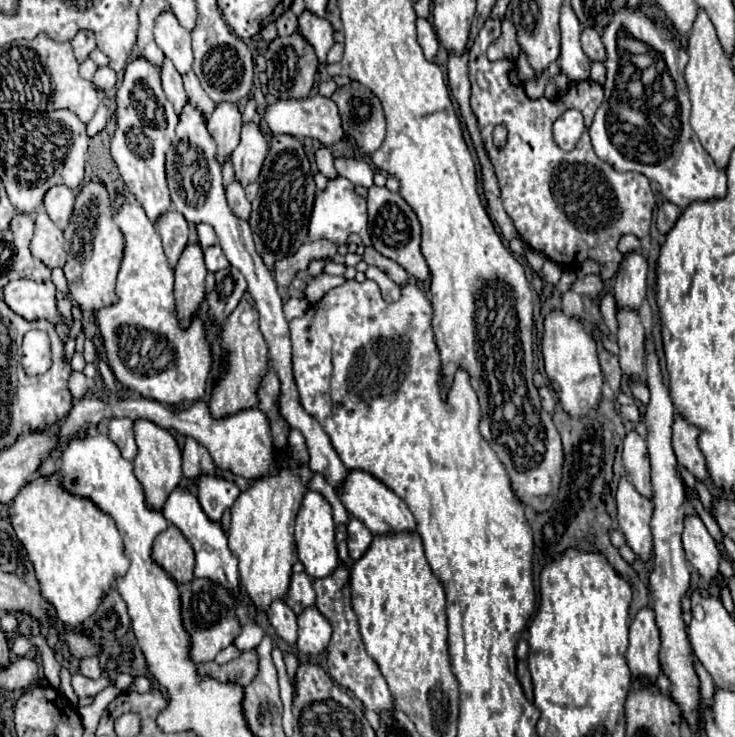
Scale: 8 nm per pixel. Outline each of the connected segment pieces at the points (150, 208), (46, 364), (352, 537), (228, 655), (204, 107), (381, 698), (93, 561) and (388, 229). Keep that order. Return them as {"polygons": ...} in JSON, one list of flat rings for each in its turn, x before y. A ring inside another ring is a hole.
{"polygons":[[[145,56,129,60,125,76,115,94,115,134,111,140,111,156,119,168,127,190,147,212,149,220,155,222,163,212,171,208,169,190,165,182,165,154,173,140,177,126,177,114,173,104,161,86,161,68,149,62]],[[43,331,27,332,23,338,22,352,23,368,29,376,41,375,52,365,49,337]],[[351,518,349,524,347,524,347,550,349,550,349,556,353,560,359,560,363,556,363,552,367,550,373,534,365,528,365,524,361,524,361,520,357,518]],[[229,644,227,648,223,648,217,656,215,656,215,662,217,664,225,664,225,662,229,662,241,655,240,651,237,649,235,644]],[[187,72,183,74,183,84,185,84,185,92,189,96,189,100,193,100,193,104,197,104,197,108,201,108,201,112,205,112,205,118,209,118,209,112,213,112,213,100,209,100,209,96,205,94,205,90,201,88,195,72]],[[339,564,333,574,325,578,313,578,313,590,317,594,317,608,327,616,327,620,333,626,333,636,327,644,327,664,331,678,341,684,343,688,351,690,365,706,369,706,375,712,381,712,385,708,393,708,391,692,387,688,385,678,381,676,381,670,377,668,377,662,365,652,365,644,361,640,357,614,351,606,351,588,349,588,349,568,345,564]],[[39,474,35,480,27,482,19,494,13,498,9,506,9,518,15,528,17,538,29,552,29,558,33,560,37,580,41,580,41,594,45,600,55,608,57,620,61,620,65,626,75,628,85,618,89,618,97,606,101,604,101,596,115,584,117,574,123,574,129,562,123,554,123,542,121,534,117,532,115,520,105,514,97,504,93,504,85,496,75,496,69,490,61,486,59,474,43,476]],[[371,186,367,202,369,202,369,234,373,240,373,248,383,256,401,264,407,270,407,274,415,276,417,280,425,280,429,274,429,266,419,250,421,224,411,206,397,192,389,192,385,186,383,188]]]}

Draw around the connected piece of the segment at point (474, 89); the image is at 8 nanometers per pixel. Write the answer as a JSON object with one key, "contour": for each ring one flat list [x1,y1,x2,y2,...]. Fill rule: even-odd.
{"contour":[[487,20,485,25,486,27,483,27,482,29,488,29,488,31,479,32,478,40,475,40,475,44,473,44,471,52,469,52,471,110,473,110,473,114,475,114,475,116,477,116,477,120,479,120,479,130,481,130,483,142,485,142,485,150,487,150,487,154,489,154,489,158,491,158,493,166,495,166,495,174,497,174,497,180,499,180,499,186,501,186,501,200,503,200,503,206,505,206,507,214,511,216,511,220,513,220,513,224,515,224,517,232,519,232,519,234,527,240,527,244,529,244,531,248,535,248,535,250,543,252,547,258,555,260,555,262,557,262,557,264,561,264,565,270,577,270,577,268,581,266,581,262,583,262,583,260,593,258,593,260,597,260,597,262,601,262,601,264,603,264,601,278,611,278,611,276,617,272,619,262,623,260,623,256,617,252,617,242,619,242,619,238,621,238,623,234,635,234,637,238,643,238,643,236,647,236,647,234,649,234,651,216,653,216,653,206,655,206,655,194,653,194,653,190,651,190,651,182,649,182,649,178,647,178,645,174,639,174,639,172,619,172,619,170,615,170,611,164,603,162,601,158,597,158,597,162,595,162,595,152,593,152,593,146,591,146,591,140,589,140,589,132,587,132,587,130,583,132,581,142,577,144,577,148,575,148,575,150,571,150,571,152,563,152,563,150,555,144,553,134,551,134,551,126,553,126,555,118,559,118,559,116,561,116,565,110,569,110,569,108,577,108,577,110,583,114,583,118,585,118,585,126,591,126,593,116,595,116,595,110,597,110,597,108,599,108,599,104,603,102,603,88,601,88,601,84,597,84,597,82,593,82,593,80,571,82,571,84,569,84,569,90,565,90,563,94,557,94,557,98,553,98,553,100,549,100,549,98,545,98,545,96,541,96,541,98,537,98,537,100,529,98,529,96,525,94,523,82,521,82,521,80,519,80,519,76,517,76,517,66,515,66,515,62,513,62,511,58,501,58,501,60,491,62,491,60,485,56,485,50,489,48,489,44,493,44,493,42,501,36,501,21],[497,124,503,124,503,126,507,128,507,142,505,142,505,146,503,146,503,148,497,148,497,146,493,144,493,130,495,130,495,126,497,126]]}

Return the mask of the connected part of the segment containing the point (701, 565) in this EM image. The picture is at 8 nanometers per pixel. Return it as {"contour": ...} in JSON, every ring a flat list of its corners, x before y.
{"contour":[[689,514,685,516,685,530,683,530,683,548,687,554,689,564,707,580,717,576,719,566,719,550,715,540,709,536,705,524,699,516]]}

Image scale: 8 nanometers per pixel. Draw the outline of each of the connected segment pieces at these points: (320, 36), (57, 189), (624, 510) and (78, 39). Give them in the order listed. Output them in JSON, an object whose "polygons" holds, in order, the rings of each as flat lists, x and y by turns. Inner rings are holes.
{"polygons":[[[309,10,299,16,299,32,313,44,319,62,325,62,329,48,333,46,333,26,327,18,321,18]],[[57,184,51,186,43,198,43,206,45,212,49,214,49,218,63,230,65,224,69,222,69,216,73,212,73,200,75,194,71,188,67,188,65,184]],[[621,476,617,486,617,520,619,528,627,538,631,550,641,558,649,560,653,542,651,542,651,514,653,502,641,496,627,476]],[[81,30,81,32,73,38,71,46,73,46,75,56,77,56,79,62,87,60,89,54,95,50,95,36,93,36,93,32,85,32,85,30]]]}

